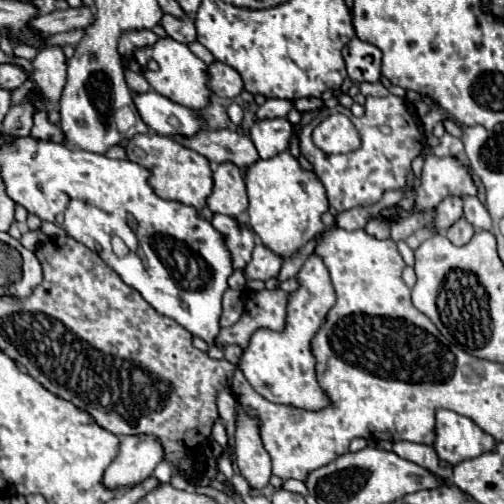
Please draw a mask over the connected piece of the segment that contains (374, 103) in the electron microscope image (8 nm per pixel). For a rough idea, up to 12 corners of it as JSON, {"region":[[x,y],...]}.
{"region":[[399,96],[365,100],[353,116],[361,148],[329,156],[301,128],[299,150],[337,210],[367,208],[403,190],[425,146]]}

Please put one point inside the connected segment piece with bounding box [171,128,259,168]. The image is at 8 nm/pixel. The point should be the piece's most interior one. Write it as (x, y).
(217, 146)

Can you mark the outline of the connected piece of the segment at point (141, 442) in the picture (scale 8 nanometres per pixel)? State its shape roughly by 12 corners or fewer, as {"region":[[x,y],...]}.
{"region":[[147,434],[121,436],[105,486],[135,486],[163,460]]}

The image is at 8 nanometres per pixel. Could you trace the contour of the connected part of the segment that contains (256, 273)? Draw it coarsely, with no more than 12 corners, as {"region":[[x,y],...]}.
{"region":[[257,244],[245,266],[249,280],[269,280],[279,274],[283,258]]}

